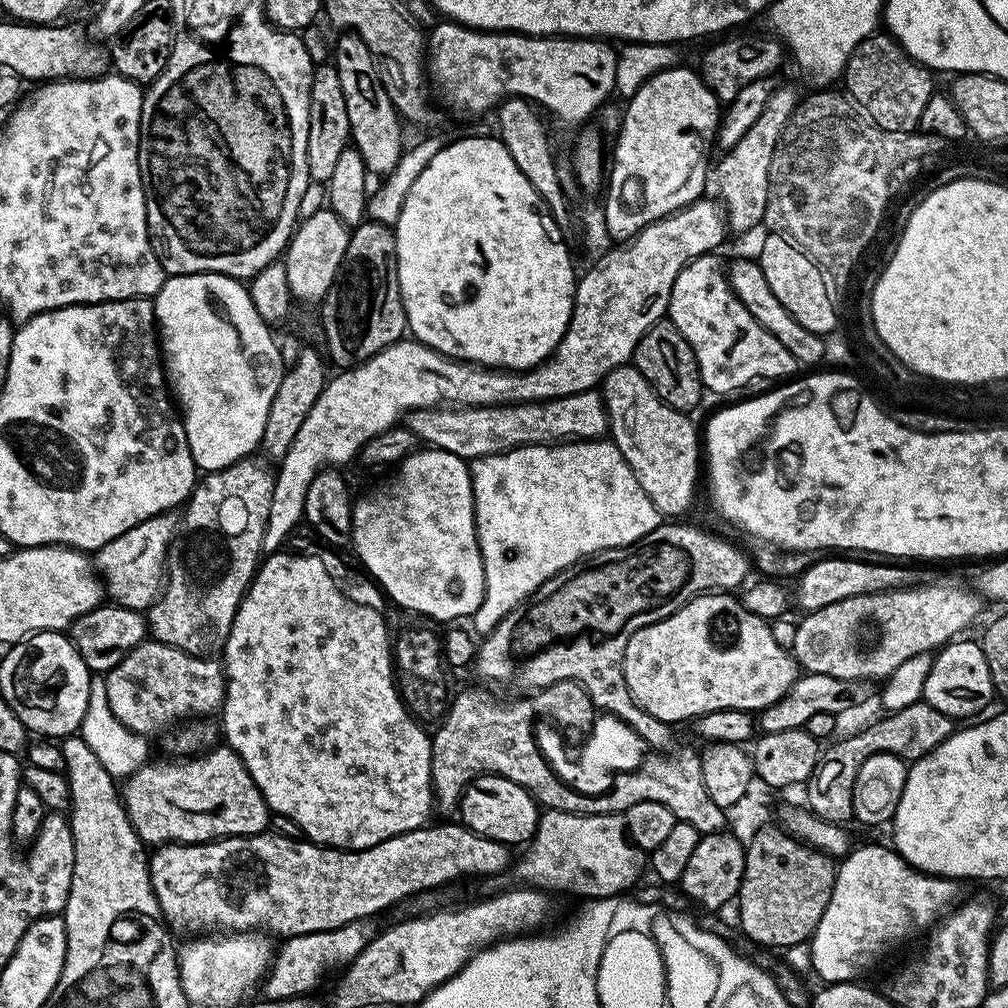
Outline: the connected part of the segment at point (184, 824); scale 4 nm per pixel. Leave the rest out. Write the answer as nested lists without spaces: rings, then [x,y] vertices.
[[[227,746],[211,748],[187,758],[164,758],[168,760],[160,760],[157,764],[146,763],[123,781],[124,809],[145,845],[205,844],[211,840],[225,840],[227,836],[259,836],[261,832],[269,831],[269,806],[262,798],[254,778],[250,778],[242,758],[238,758],[236,751]]]

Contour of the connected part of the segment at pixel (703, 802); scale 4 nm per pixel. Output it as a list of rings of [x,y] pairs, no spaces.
[[[563,680],[551,688],[541,689],[535,696],[500,702],[490,696],[487,689],[480,688],[466,688],[457,695],[455,693],[439,723],[440,728],[431,737],[432,790],[439,813],[453,813],[459,807],[465,786],[476,776],[492,775],[510,778],[522,785],[547,809],[577,814],[622,814],[637,802],[654,801],[666,805],[677,821],[689,823],[701,834],[725,831],[725,809],[720,808],[706,790],[697,749],[673,749],[670,754],[672,761],[647,757],[639,769],[616,774],[607,791],[601,794],[580,793],[561,780],[543,757],[535,738],[534,718],[542,710],[547,710],[551,716],[549,719],[559,729],[566,730],[572,738],[578,738],[593,727],[596,715],[588,692],[572,680]]]

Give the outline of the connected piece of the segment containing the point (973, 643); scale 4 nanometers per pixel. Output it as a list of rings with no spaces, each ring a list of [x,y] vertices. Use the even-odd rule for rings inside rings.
[[[957,638],[943,645],[935,653],[923,694],[923,699],[930,706],[934,706],[934,710],[942,710],[942,714],[953,718],[972,716],[994,700],[990,666],[986,666],[986,654],[975,639],[964,639]]]

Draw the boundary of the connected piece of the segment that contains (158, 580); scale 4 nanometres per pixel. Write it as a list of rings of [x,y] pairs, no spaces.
[[[163,512],[130,530],[118,534],[114,542],[106,542],[94,553],[94,567],[106,585],[106,592],[123,608],[144,612],[152,607],[160,595],[166,575],[168,547],[176,532],[177,517],[172,512]]]

